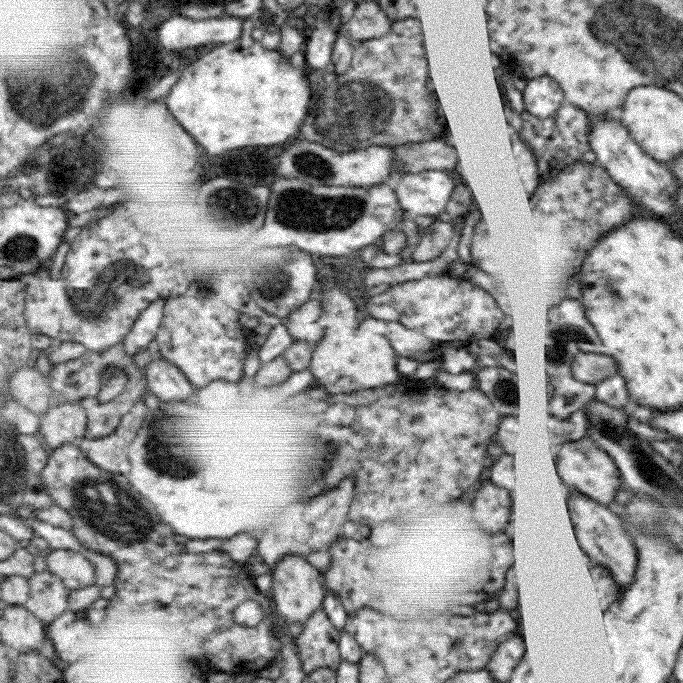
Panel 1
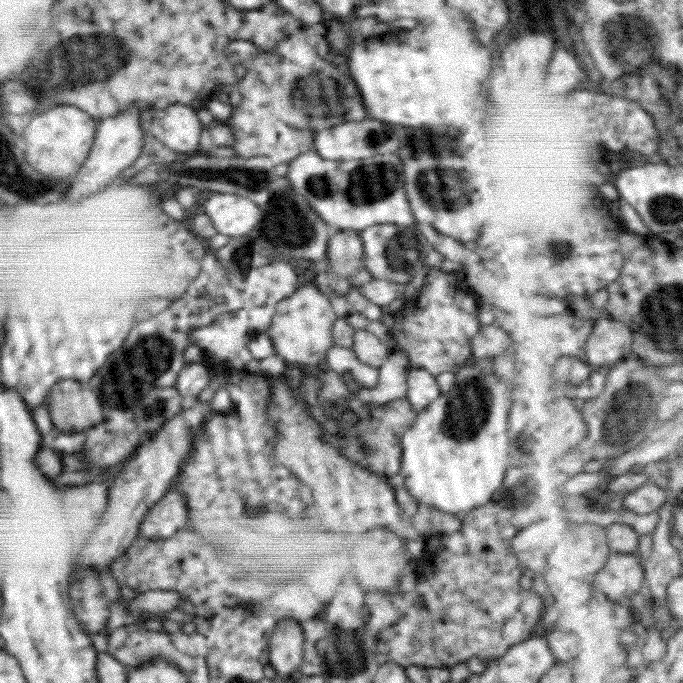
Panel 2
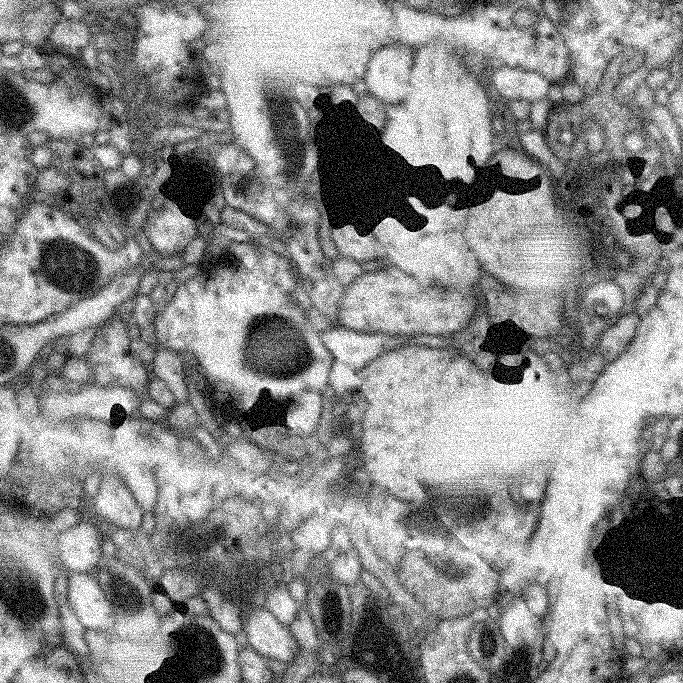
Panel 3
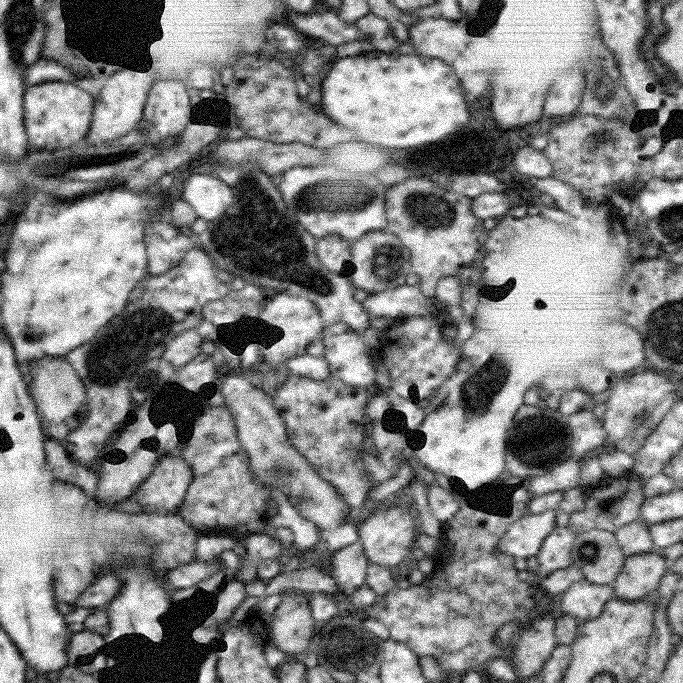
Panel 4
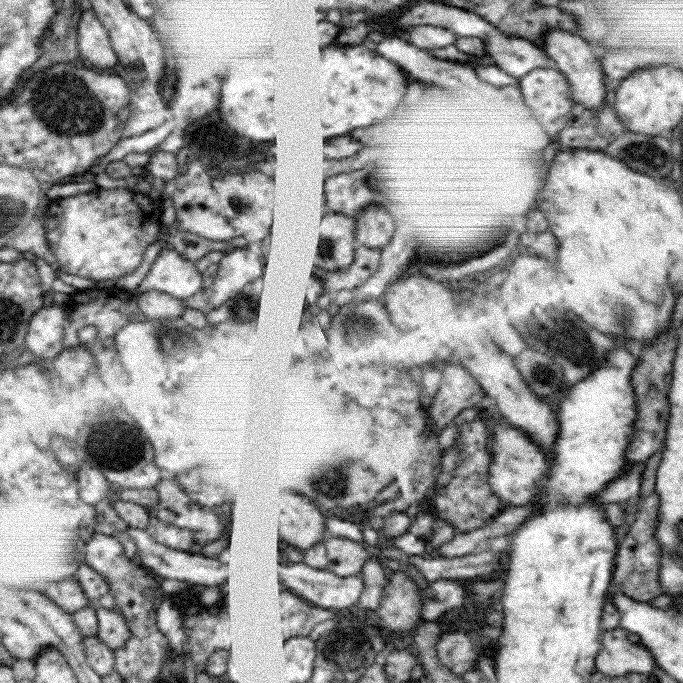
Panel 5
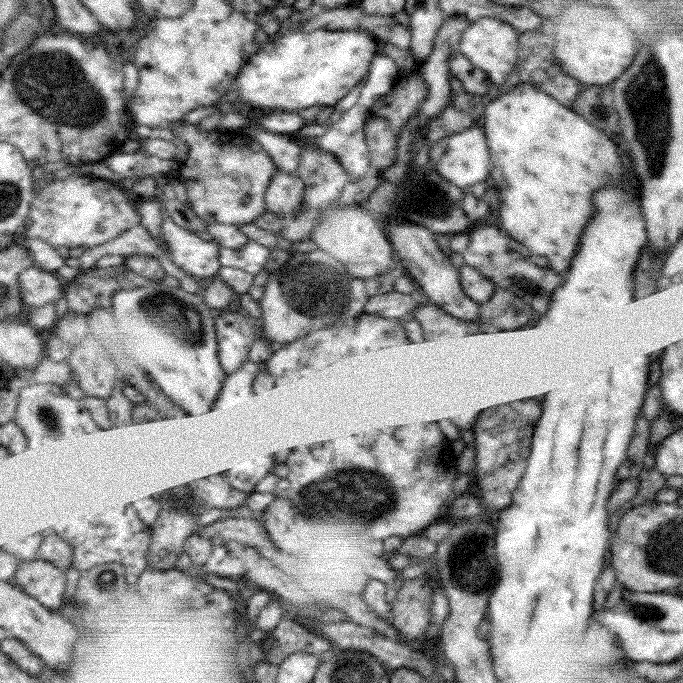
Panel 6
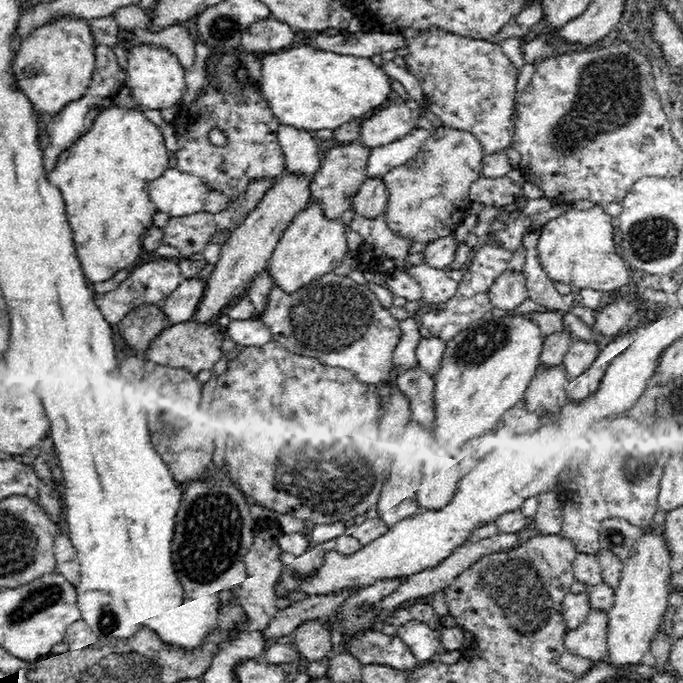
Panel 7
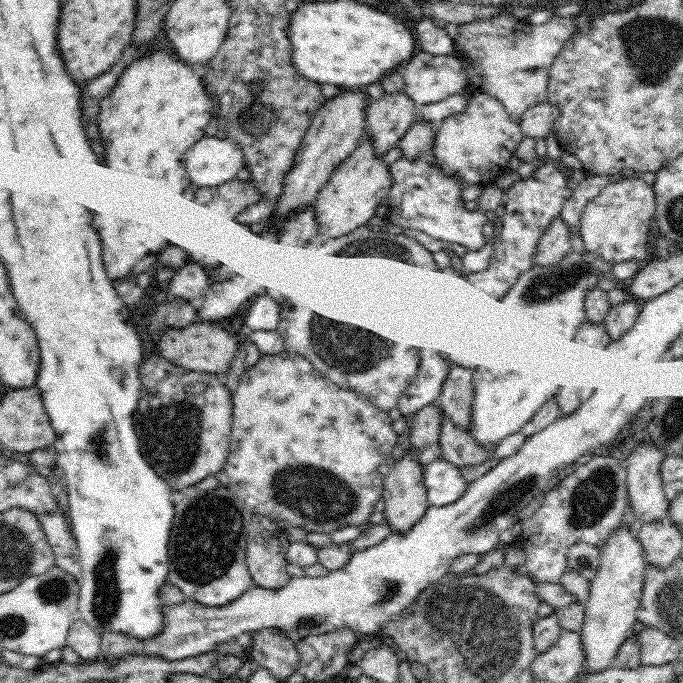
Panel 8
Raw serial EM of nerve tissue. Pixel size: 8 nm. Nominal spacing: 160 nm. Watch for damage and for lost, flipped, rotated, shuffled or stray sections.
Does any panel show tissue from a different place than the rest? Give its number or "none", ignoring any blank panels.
3

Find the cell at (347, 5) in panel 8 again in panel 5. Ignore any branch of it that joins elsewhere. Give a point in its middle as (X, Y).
(325, 95)

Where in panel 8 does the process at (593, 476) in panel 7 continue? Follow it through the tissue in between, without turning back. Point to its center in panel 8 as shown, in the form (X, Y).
(586, 506)

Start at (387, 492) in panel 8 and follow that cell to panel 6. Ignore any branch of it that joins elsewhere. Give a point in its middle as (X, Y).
(291, 534)

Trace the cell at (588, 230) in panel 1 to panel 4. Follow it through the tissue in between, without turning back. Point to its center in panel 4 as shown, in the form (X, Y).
(166, 250)

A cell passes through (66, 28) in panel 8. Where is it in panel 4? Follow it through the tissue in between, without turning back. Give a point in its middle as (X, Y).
(58, 115)

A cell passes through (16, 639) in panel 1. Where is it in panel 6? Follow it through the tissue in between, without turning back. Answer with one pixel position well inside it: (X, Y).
(40, 579)

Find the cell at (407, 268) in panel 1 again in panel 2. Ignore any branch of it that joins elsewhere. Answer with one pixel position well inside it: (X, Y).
(152, 356)

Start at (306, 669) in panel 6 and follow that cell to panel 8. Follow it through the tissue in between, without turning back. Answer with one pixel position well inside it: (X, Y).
(380, 663)

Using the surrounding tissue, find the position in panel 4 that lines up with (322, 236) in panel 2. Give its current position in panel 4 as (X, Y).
(304, 259)

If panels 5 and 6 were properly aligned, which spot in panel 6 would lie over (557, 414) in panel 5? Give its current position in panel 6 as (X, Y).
(544, 429)

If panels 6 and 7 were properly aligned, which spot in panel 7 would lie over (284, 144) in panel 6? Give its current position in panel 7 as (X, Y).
(365, 166)

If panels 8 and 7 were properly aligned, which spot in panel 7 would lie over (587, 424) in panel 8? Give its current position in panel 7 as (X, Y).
(601, 392)

